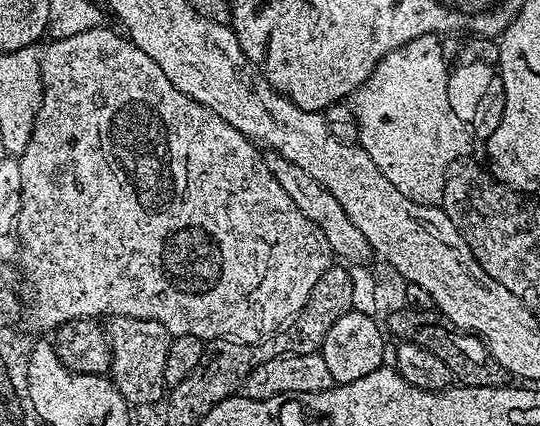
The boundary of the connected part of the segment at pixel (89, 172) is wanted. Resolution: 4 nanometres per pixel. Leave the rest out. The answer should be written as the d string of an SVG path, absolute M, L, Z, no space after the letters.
M106 28L80 31L80 35L51 40L51 45L40 53L42 102L32 139L28 139L28 147L18 157L22 180L22 206L16 226L21 242L20 269L25 280L27 277L35 289L35 293L28 297L30 325L42 332L39 334L46 335L72 319L98 319L101 313L106 313L115 317L155 321L170 332L171 338L196 335L203 343L233 339L244 345L257 346L265 337L272 336L285 321L286 324L293 322L304 303L308 303L308 295L312 287L316 287L316 279L320 279L320 275L324 275L332 264L328 239L324 239L324 231L320 231L320 227L316 227L316 223L312 223L312 219L308 219L304 211L288 199L284 187L280 187L272 171L268 171L266 158L255 142L236 131L232 123L224 123L224 119L208 111L208 107L196 103L196 99L184 95L184 91L176 88L168 75L164 75L164 71L160 71L160 67L156 67L156 63L152 63L152 59L148 59L148 55L144 55L144 51L140 51L129 37Z

